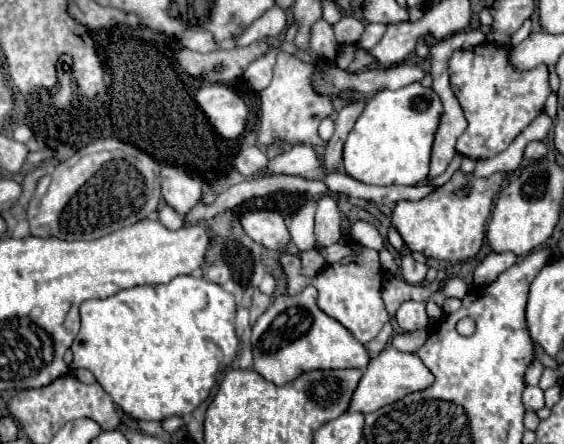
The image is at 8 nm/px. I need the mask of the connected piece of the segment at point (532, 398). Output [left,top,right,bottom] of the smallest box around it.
[522,387,544,411]

